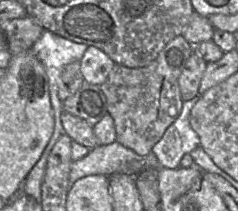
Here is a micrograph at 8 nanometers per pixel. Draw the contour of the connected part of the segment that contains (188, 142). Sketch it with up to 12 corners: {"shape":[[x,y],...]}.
{"shape":[[199,99],[183,102],[177,119],[152,147],[161,167],[178,168],[200,147],[189,122]]}

